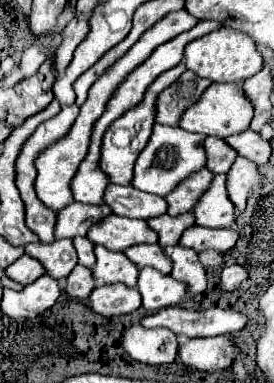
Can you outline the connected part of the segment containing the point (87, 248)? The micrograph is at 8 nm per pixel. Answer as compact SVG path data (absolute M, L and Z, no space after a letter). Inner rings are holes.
M75 236L73 238L73 246L77 250L77 262L81 266L91 268L95 264L95 254L93 254L93 244L85 238L85 236Z

